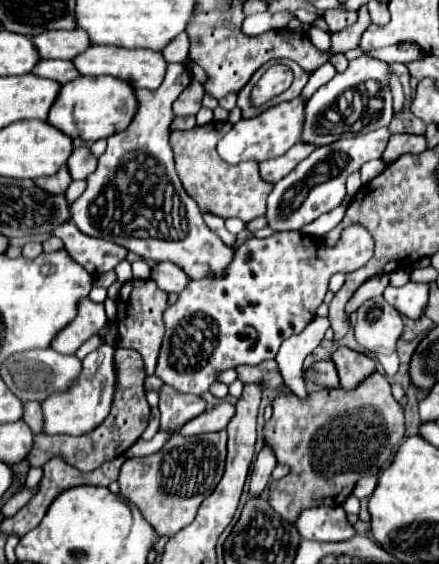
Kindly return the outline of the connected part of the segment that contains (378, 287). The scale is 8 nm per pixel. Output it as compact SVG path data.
M375 275L371 279L367 279L355 293L353 297L349 299L347 307L345 307L345 315L347 315L347 323L351 321L351 315L353 311L357 309L357 305L361 305L363 301L371 299L371 297L377 297L377 295L383 295L385 287L389 285L389 275Z

